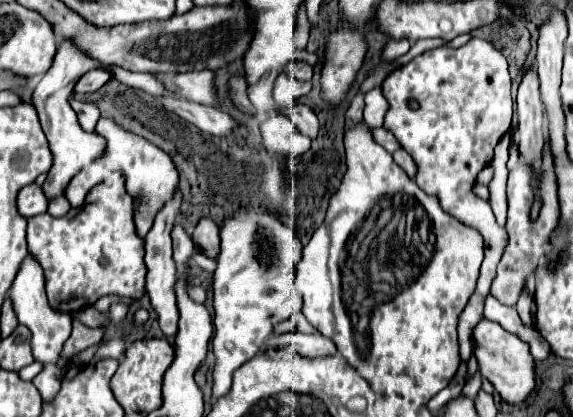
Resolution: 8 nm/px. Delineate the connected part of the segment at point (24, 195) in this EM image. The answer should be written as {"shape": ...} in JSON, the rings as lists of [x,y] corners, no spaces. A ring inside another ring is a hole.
{"shape":[[[30,183],[20,189],[18,193],[18,211],[22,217],[30,219],[34,215],[40,215],[48,209],[48,199],[42,193],[42,189],[36,183]]]}

